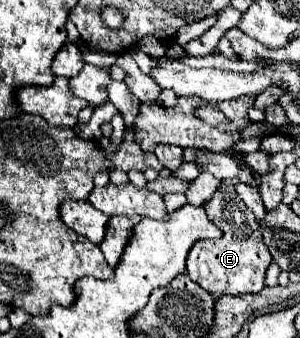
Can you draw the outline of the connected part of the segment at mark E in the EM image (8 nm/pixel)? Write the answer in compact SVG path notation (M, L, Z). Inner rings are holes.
M223 179L215 195L203 203L207 217L223 231L223 237L213 241L197 241L187 255L187 275L215 297L259 293L265 287L265 271L271 263L271 253L263 243L261 227L253 211L247 209L245 203L237 201L235 185L237 179Z

